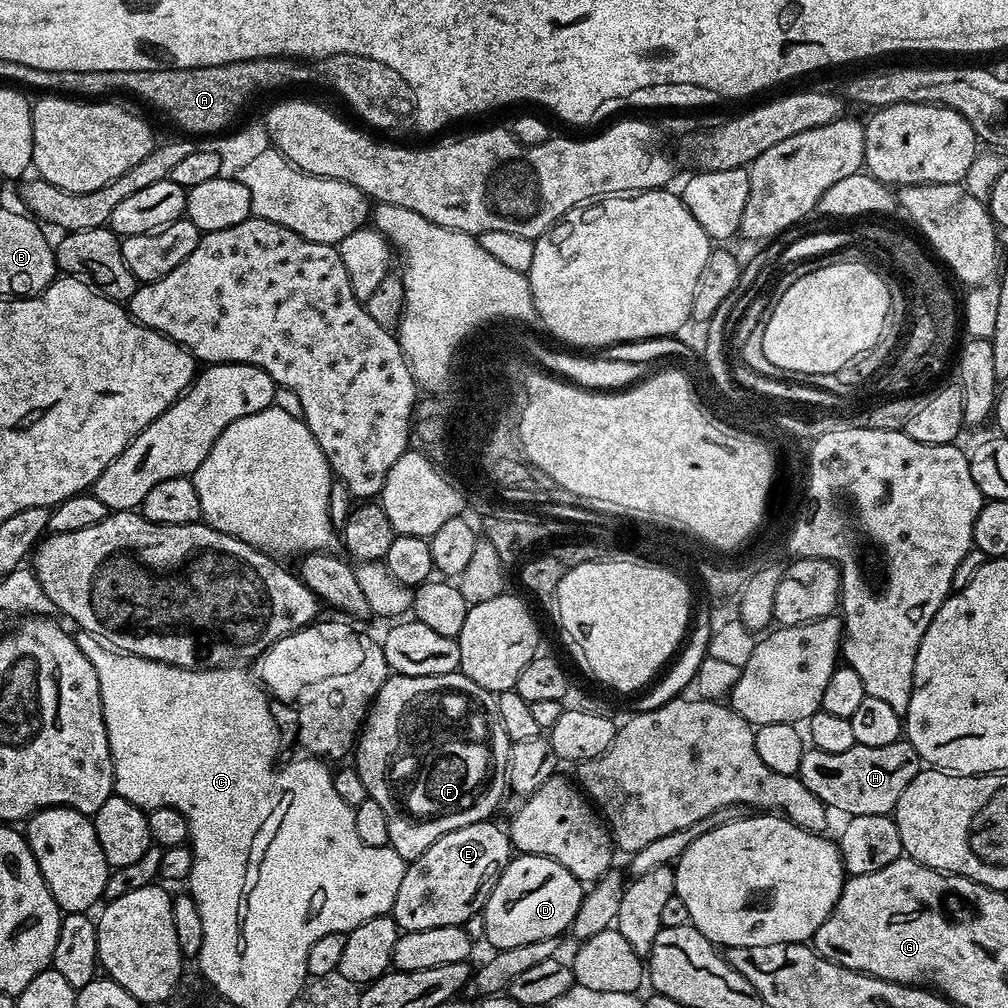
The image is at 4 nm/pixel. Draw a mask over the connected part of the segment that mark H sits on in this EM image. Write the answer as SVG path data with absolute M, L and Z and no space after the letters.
M907 739L895 740L890 746L862 746L856 743L842 754L829 754L827 750L809 747L802 754L800 781L833 813L844 812L845 817L862 814L887 816L895 813L902 790L922 770L922 761Z

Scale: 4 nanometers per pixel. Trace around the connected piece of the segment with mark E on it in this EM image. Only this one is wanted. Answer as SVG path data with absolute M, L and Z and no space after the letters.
M491 819L462 826L430 845L418 859L404 869L402 886L390 913L397 928L413 932L438 926L464 926L472 915L479 913L492 893L496 879L514 859L511 835Z

